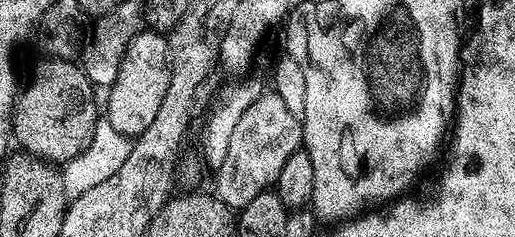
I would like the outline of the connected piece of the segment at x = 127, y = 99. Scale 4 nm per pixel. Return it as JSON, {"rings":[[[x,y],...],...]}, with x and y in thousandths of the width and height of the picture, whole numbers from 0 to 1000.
{"rings":[[[280,127],[250,177],[250,211],[235,245],[235,278],[227,295],[227,329],[219,367],[206,392],[206,519],[219,532],[249,582],[270,574],[297,515],[297,481],[313,447],[313,414],[320,414],[320,376],[328,367],[332,291],[320,232],[320,169],[315,148],[295,127]]]}

